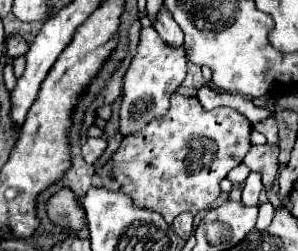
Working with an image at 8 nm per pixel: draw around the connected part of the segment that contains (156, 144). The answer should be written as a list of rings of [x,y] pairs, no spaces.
[[[179,93],[171,95],[171,109],[169,115],[163,119],[149,123],[143,127],[137,135],[127,137],[121,141],[115,155],[103,165],[101,169],[95,169],[93,173],[93,187],[105,187],[111,191],[123,191],[131,197],[133,205],[141,209],[151,209],[165,217],[167,223],[171,223],[181,213],[193,213],[207,209],[221,193],[221,179],[227,177],[227,173],[243,161],[247,155],[251,143],[249,143],[249,131],[251,123],[237,111],[229,107],[217,107],[213,111],[205,111],[197,97],[183,97]]]

